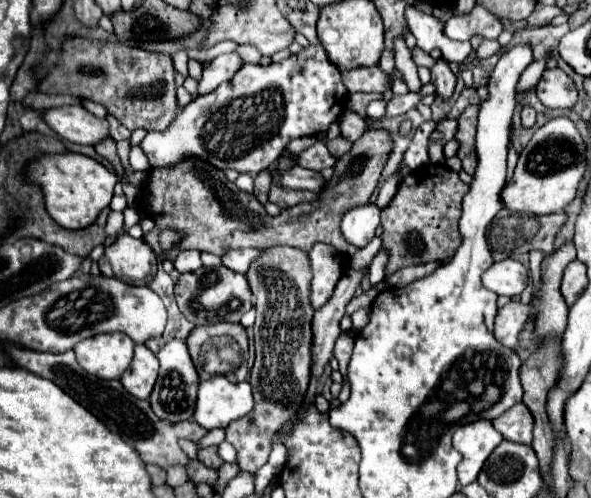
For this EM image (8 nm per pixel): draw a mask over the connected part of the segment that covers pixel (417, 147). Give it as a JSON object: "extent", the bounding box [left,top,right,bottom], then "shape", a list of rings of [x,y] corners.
{"extent":[400,121,436,171],"shape":[[[428,121],[428,123],[422,123],[418,129],[416,129],[416,135],[408,147],[408,151],[404,153],[404,159],[400,163],[400,167],[406,167],[410,171],[416,171],[418,167],[426,165],[430,159],[428,159],[428,137],[430,133],[434,131],[436,123],[434,121]]]}

